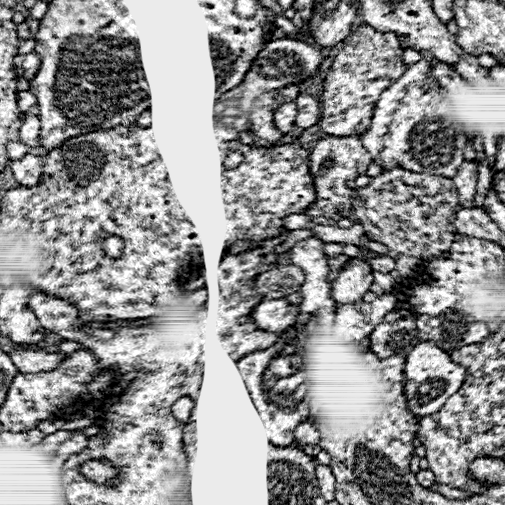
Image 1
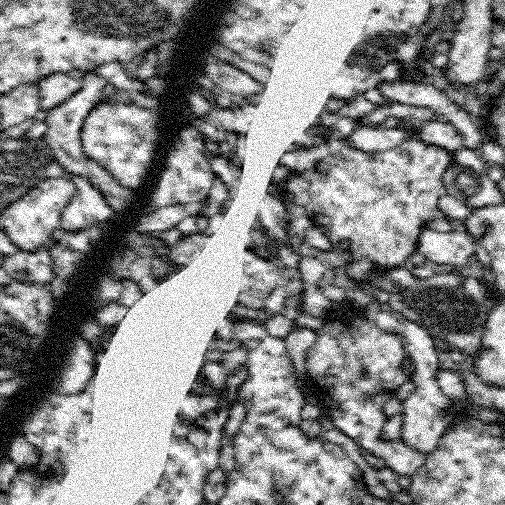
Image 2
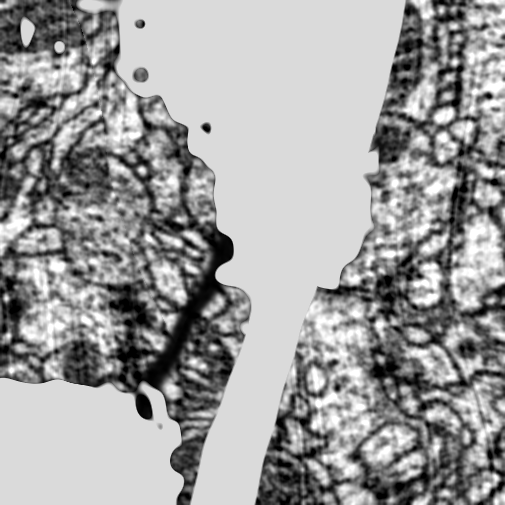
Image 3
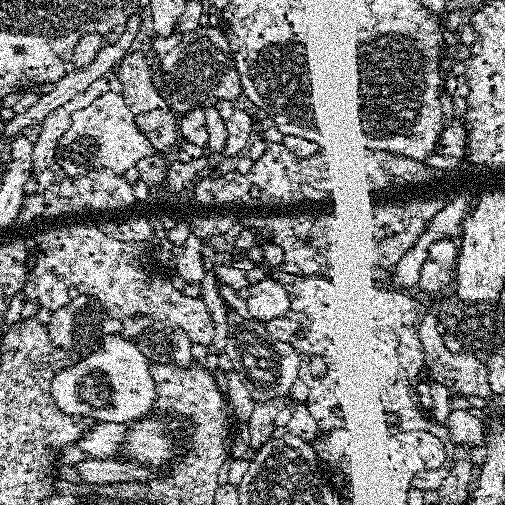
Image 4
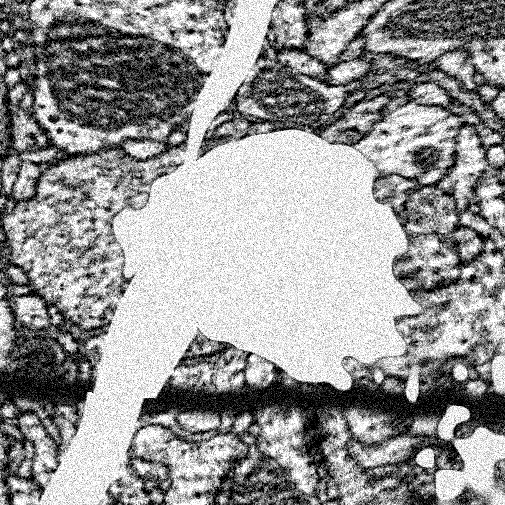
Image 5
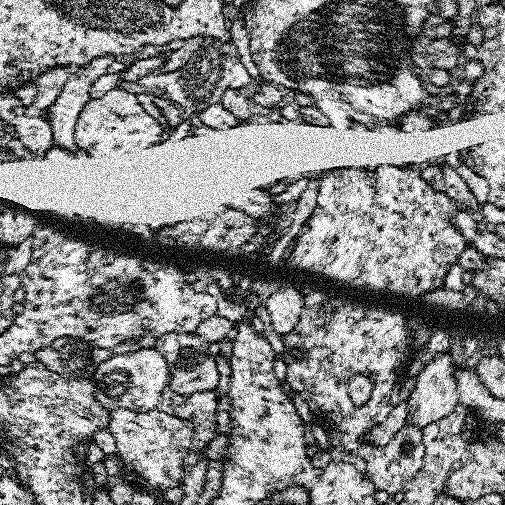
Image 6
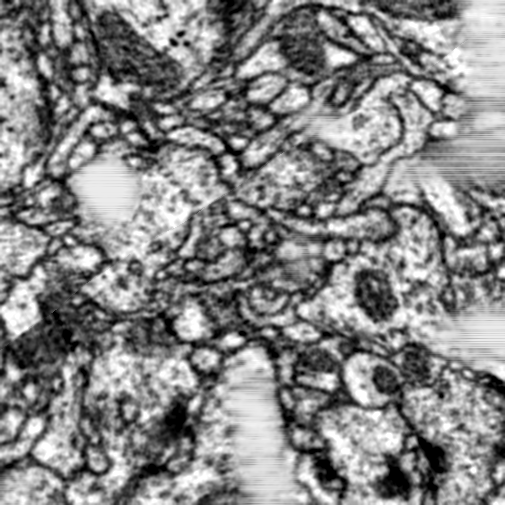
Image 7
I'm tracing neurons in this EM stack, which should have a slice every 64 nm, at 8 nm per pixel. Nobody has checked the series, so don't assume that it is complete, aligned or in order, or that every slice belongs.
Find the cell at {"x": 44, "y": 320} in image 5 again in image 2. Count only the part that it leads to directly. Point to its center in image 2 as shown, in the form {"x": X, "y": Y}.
{"x": 446, "y": 248}

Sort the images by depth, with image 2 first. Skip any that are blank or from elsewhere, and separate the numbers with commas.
2, 7, 6, 5, 4, 3, 1

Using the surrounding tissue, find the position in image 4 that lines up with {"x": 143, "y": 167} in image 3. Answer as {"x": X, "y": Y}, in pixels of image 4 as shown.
{"x": 140, "y": 193}

